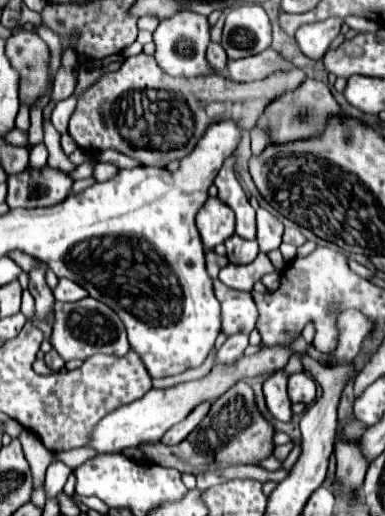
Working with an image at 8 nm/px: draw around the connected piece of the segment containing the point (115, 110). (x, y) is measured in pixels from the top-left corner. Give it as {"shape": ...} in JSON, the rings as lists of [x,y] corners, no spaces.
{"shape":[[[137,54],[125,60],[125,64],[117,72],[109,72],[101,76],[81,98],[79,104],[69,120],[69,134],[77,142],[79,148],[87,152],[101,152],[107,148],[113,148],[117,152],[123,152],[131,158],[137,158],[145,166],[167,166],[171,160],[181,160],[187,156],[199,138],[205,134],[207,126],[213,122],[223,120],[223,106],[229,106],[229,100],[239,100],[239,90],[249,90],[245,100],[271,100],[273,96],[283,96],[295,88],[299,88],[305,82],[305,72],[299,68],[291,70],[277,70],[265,80],[259,82],[229,82],[223,76],[197,76],[197,78],[173,78],[165,74],[153,56],[149,54]]]}

